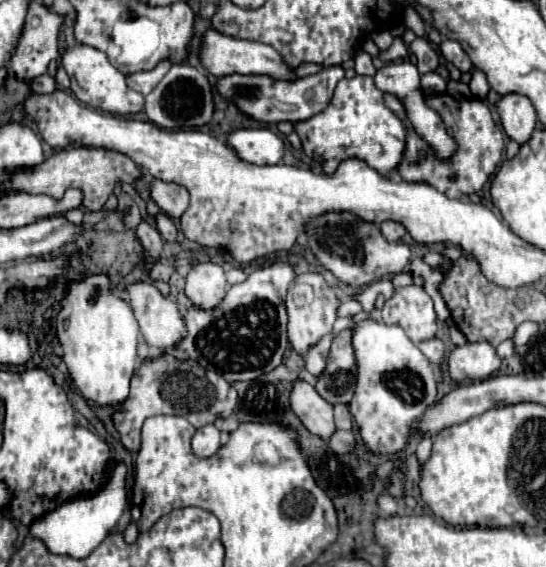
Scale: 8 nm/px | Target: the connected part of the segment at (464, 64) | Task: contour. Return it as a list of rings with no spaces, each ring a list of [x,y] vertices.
[[[443,41],[441,43],[441,53],[443,53],[443,57],[449,61],[449,63],[453,63],[461,73],[469,73],[469,71],[473,71],[473,65],[471,65],[471,59],[467,57],[467,53],[463,53],[463,49],[461,49],[461,45],[457,43],[457,41]]]

